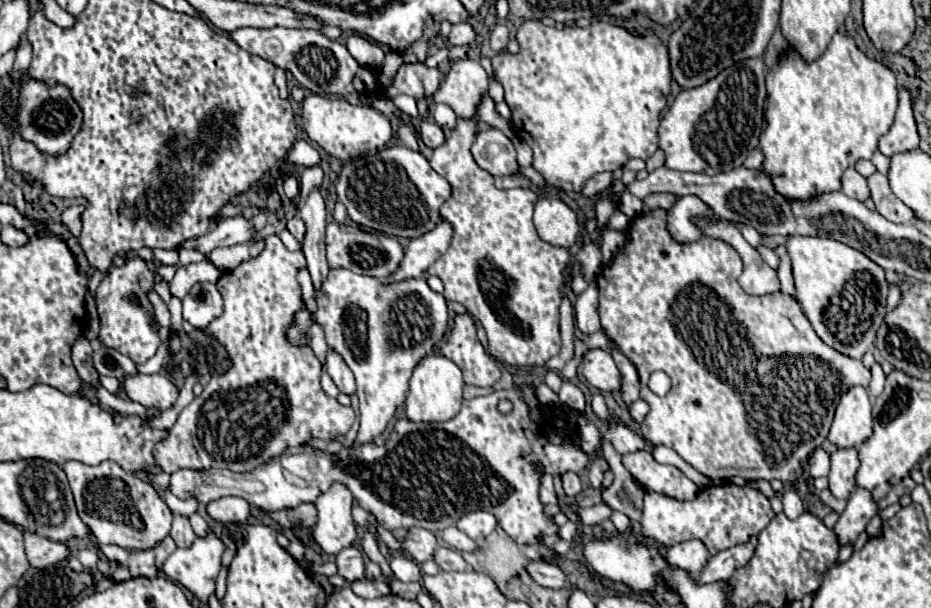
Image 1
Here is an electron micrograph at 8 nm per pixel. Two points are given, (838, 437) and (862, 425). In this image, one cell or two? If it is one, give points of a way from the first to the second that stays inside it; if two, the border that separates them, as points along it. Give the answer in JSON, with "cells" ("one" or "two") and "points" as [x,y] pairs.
{"cells":"one","points":[[859,423]]}

